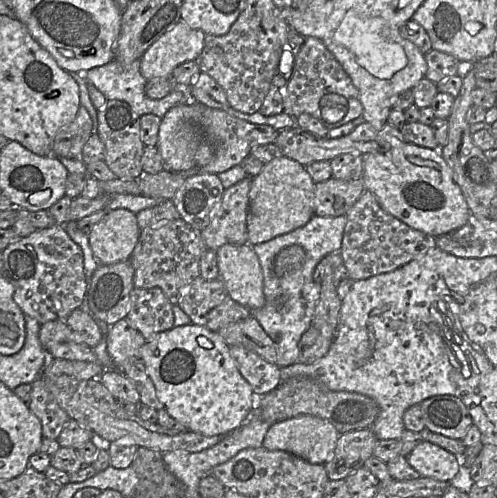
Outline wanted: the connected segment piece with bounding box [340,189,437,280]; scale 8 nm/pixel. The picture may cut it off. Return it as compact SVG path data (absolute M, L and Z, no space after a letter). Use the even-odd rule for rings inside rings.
M367 189L346 214L340 253L345 277L362 280L393 271L437 247L436 238L413 229L387 213Z

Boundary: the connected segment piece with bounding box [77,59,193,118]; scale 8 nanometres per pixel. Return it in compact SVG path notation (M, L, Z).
M113 59L109 63L87 71L77 72L81 78L85 78L87 83L92 84L100 91L107 100L121 100L126 102L131 109L139 116L153 114L162 118L166 112L178 104L187 104L188 100L193 99L187 91L185 85L175 85L174 89L164 98L153 100L145 94L146 80L140 73L140 60L136 60L130 65L122 65L117 60Z

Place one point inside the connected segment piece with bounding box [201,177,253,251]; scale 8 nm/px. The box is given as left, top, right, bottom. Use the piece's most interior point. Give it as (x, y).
(229, 226)

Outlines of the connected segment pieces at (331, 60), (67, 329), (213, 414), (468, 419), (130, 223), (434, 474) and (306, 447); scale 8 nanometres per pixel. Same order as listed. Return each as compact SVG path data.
M306 37L295 55L282 113L294 118L303 113L309 114L320 120L328 130L362 116L363 106L357 88L342 65L318 38Z
M75 309L69 316L41 324L39 340L43 348L49 352L50 348L59 343L74 342L95 347L103 339L103 332L98 322L84 309Z
M191 323L158 333L143 345L140 358L154 383L157 398L165 410L189 431L205 436L227 435L243 425L256 404L257 397L241 375L231 356L230 346L218 332L204 326Z
M436 395L420 403L425 429L462 440L473 419L465 404L453 395Z
M113 209L90 229L89 245L100 264L112 265L131 260L140 233L136 214Z
M428 441L418 444L406 458L421 477L451 482L461 471L458 456Z
M301 415L274 423L267 431L262 447L291 453L311 464L329 461L340 437L337 429L327 420L311 415Z

